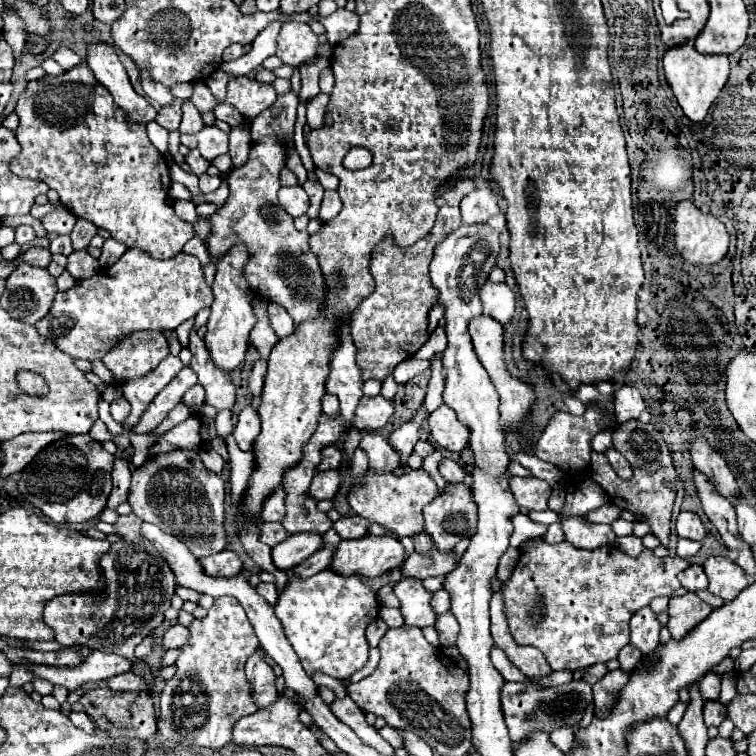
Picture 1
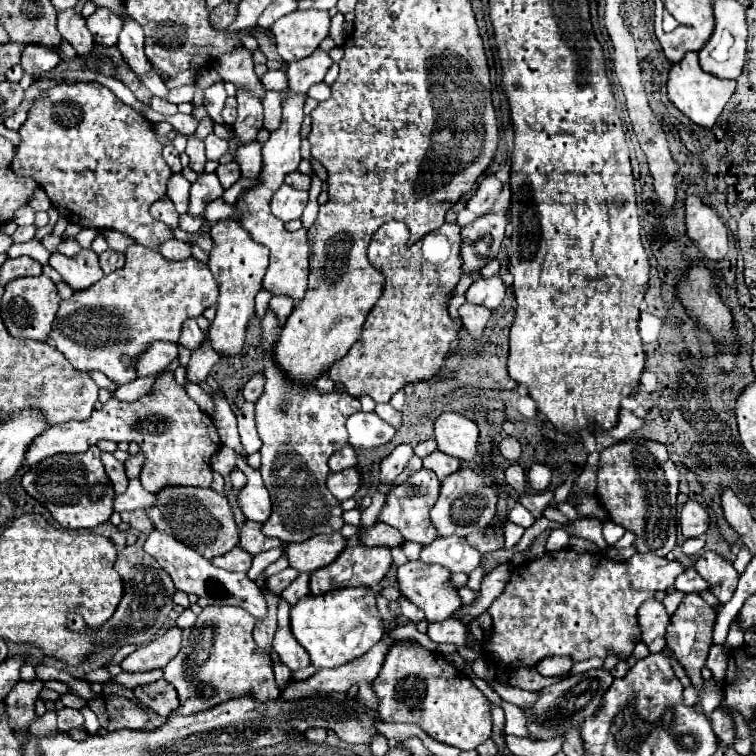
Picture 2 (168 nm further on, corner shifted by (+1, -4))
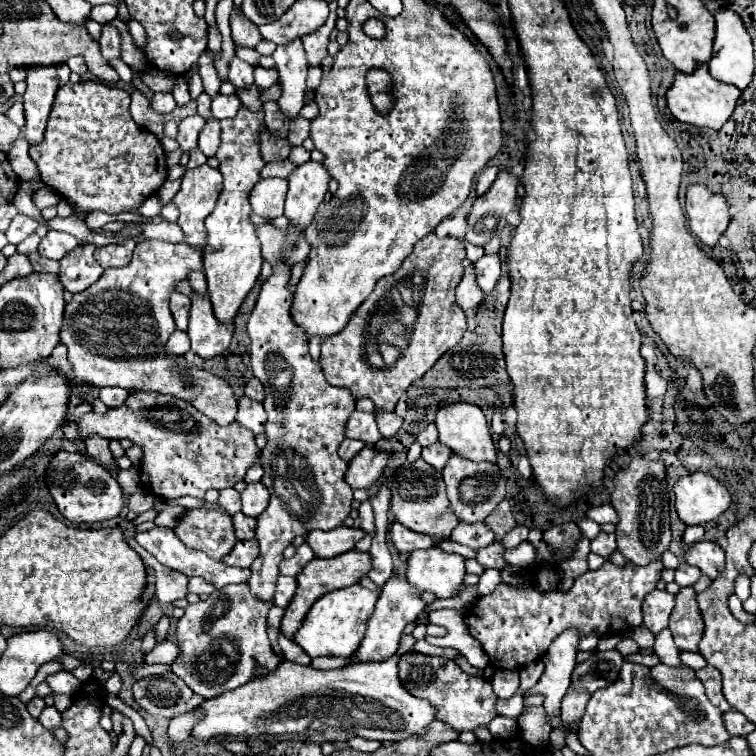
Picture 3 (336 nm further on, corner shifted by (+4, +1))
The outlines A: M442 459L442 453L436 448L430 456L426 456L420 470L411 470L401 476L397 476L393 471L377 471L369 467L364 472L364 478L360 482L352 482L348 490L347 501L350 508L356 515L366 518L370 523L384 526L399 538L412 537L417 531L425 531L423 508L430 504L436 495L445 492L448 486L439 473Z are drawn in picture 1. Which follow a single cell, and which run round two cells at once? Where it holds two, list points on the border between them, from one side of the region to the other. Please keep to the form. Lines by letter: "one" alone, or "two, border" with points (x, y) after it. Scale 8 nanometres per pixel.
A: two, border (421, 469), (434, 481), (438, 494)

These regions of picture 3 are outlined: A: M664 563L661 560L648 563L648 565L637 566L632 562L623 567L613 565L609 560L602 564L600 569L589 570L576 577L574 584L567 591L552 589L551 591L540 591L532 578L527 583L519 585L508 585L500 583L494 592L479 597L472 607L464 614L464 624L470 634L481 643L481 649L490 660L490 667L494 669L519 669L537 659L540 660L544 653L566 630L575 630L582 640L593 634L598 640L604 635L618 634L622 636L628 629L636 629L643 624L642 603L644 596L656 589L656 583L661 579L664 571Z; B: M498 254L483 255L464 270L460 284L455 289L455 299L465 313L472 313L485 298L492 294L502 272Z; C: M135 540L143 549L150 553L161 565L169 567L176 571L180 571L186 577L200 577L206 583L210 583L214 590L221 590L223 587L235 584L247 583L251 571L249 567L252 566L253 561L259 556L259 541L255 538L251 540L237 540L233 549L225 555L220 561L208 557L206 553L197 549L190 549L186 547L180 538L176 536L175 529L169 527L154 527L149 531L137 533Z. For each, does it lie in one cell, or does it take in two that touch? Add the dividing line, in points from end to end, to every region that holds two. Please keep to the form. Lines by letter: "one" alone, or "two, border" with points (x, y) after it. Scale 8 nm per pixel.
A: one
B: two, border (473, 265), (475, 283), (484, 298)
C: two, border (221, 562), (231, 566), (248, 568)

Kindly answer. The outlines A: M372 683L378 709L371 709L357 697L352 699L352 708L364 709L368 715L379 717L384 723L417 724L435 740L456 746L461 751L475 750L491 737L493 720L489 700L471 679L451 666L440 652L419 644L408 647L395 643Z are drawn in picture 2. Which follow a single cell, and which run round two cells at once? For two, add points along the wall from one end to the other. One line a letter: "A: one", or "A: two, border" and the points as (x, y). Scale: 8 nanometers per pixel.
A: one

